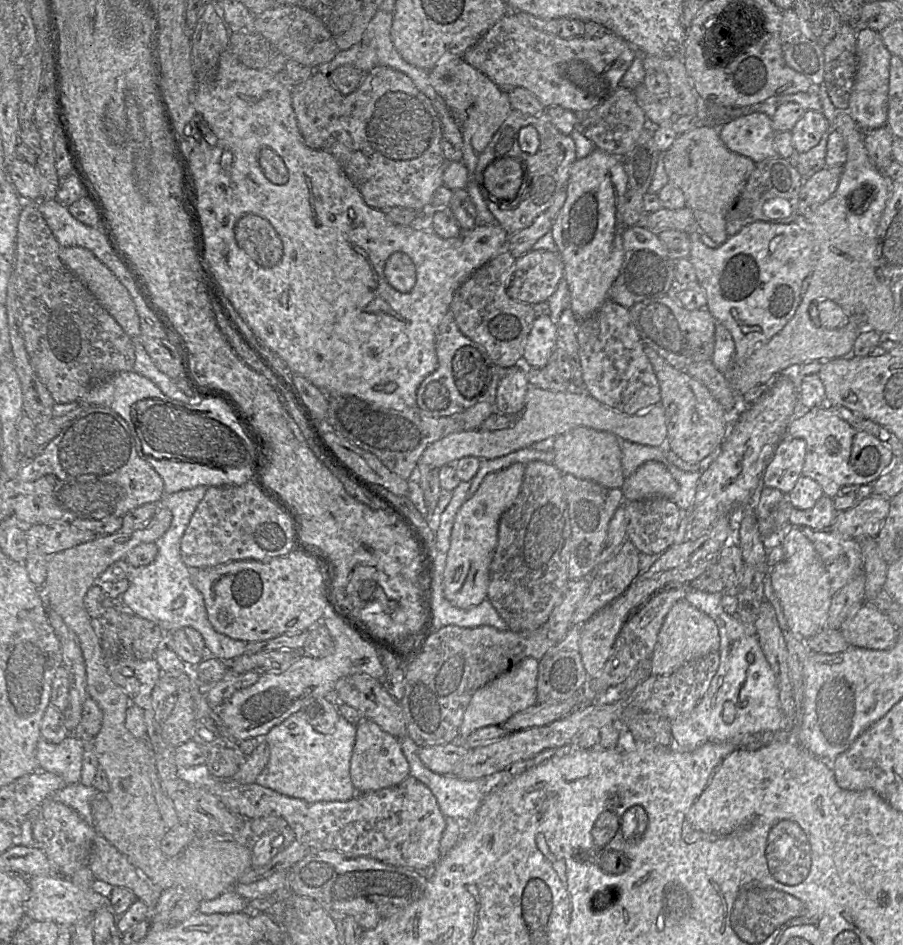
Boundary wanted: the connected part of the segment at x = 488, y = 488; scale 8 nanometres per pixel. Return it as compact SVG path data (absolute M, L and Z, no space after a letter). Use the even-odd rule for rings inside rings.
M515 463L487 475L474 495L466 499L455 516L444 569L444 596L455 607L468 609L487 597L489 569L498 542L502 514L520 494L525 465Z

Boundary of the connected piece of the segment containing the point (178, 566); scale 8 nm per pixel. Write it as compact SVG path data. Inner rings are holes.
M197 486L193 489L178 491L164 495L159 501L161 507L171 512L172 520L168 530L155 541L158 549L152 563L146 566L133 567L120 560L111 564L97 579L101 586L108 582L126 579L128 589L120 595L122 604L132 614L157 624L164 632L191 627L203 637L206 656L213 656L227 663L245 653L246 643L218 633L210 624L202 594L192 583L192 572L180 557L180 541L190 519L206 493L206 487Z

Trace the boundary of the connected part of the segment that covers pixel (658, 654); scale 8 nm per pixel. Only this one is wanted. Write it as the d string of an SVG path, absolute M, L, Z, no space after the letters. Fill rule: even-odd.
M682 598L671 607L658 633L651 657L651 674L669 675L685 663L719 651L719 646L720 636L715 621Z

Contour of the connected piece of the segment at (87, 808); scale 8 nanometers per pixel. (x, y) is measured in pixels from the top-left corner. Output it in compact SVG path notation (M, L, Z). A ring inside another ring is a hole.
M80 782L65 785L50 796L50 799L73 808L90 825L93 825L91 801L102 798L106 798L106 793L100 792L93 786L85 786Z

